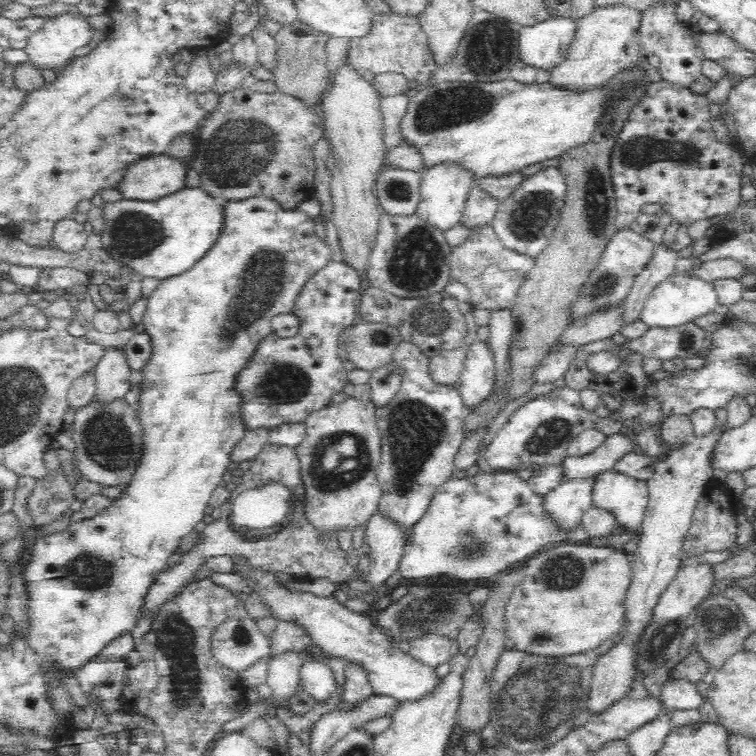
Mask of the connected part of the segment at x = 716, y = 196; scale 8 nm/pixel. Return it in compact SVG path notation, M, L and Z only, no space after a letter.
M664 81L650 84L648 94L642 98L612 152L612 182L617 197L615 226L618 230L628 226L641 214L644 204L658 204L672 221L689 227L702 219L732 215L741 207L741 190L744 184L744 160L735 145L719 139L711 127L709 100L690 88Z

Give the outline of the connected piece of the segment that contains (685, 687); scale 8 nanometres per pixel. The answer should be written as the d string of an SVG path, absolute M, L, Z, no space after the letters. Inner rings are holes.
M671 676L660 686L660 699L671 710L698 708L704 702L697 690L697 684L686 678L672 678Z

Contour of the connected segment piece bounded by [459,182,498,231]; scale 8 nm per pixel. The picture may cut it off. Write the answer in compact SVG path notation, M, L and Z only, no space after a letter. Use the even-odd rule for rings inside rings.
M472 182L459 224L468 231L491 225L495 218L497 206L498 203L492 201L486 193L478 189L476 182Z

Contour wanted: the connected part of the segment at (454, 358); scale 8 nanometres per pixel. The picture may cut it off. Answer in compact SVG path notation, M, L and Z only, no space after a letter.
M461 347L441 350L428 359L428 372L438 383L453 385L464 368L465 356Z

